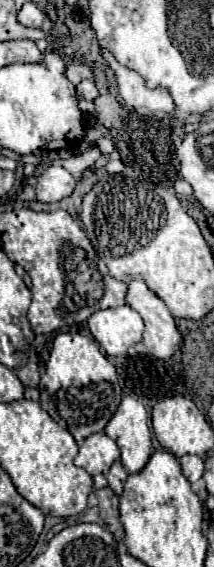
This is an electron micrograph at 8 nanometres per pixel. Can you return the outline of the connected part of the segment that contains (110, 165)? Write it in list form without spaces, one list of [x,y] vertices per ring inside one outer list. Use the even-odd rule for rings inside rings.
[[[114,152],[110,155],[110,160],[105,166],[105,170],[109,174],[122,173],[126,169],[125,164],[120,159],[118,152]]]

